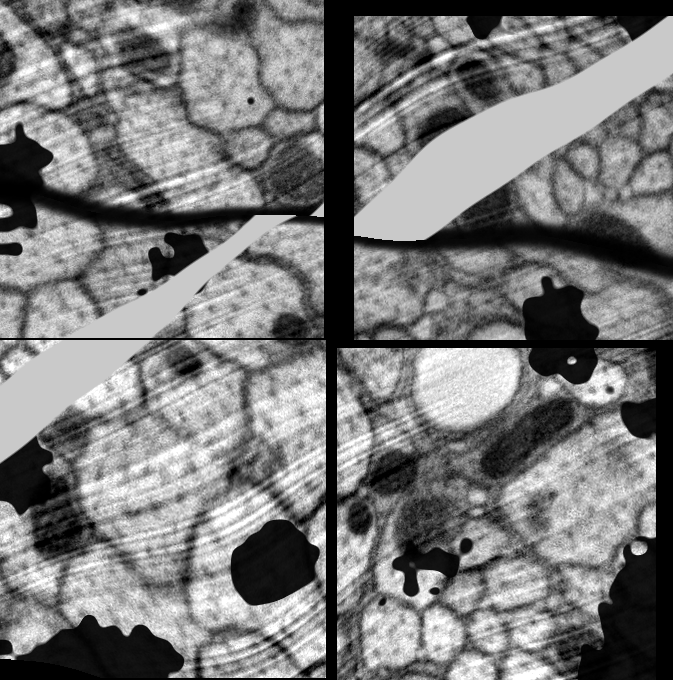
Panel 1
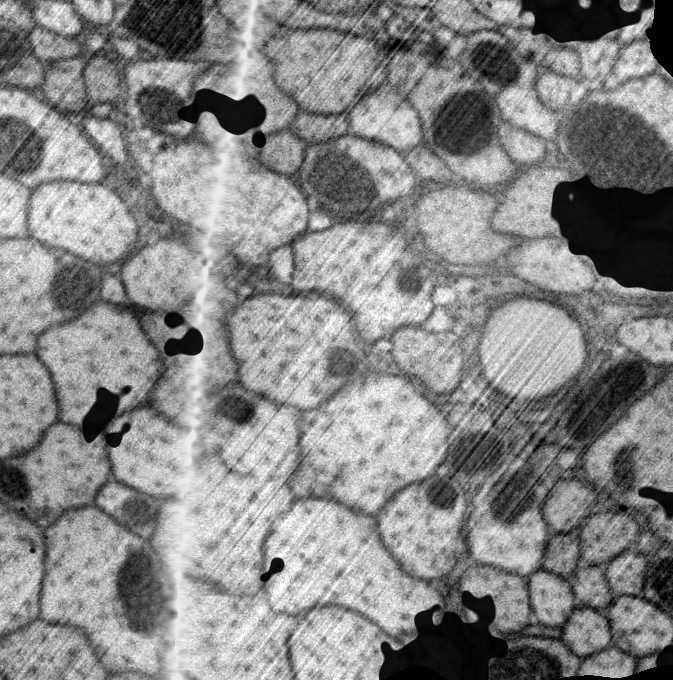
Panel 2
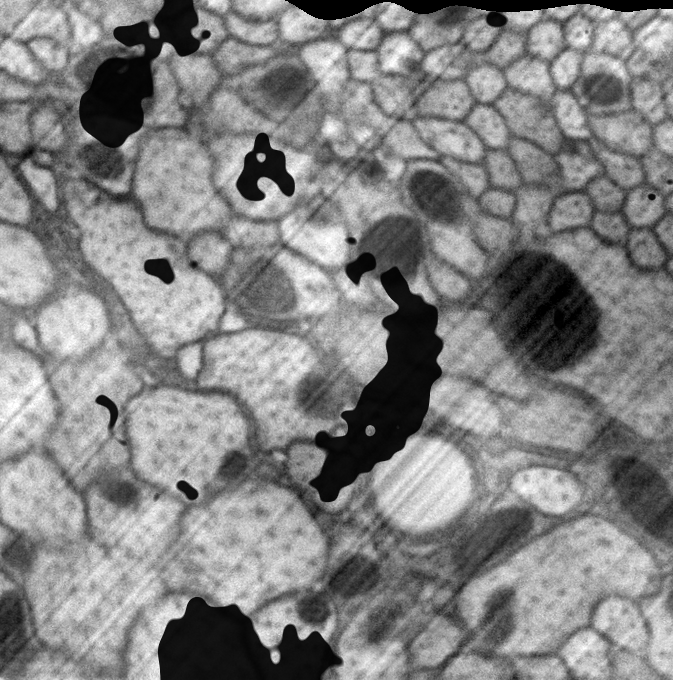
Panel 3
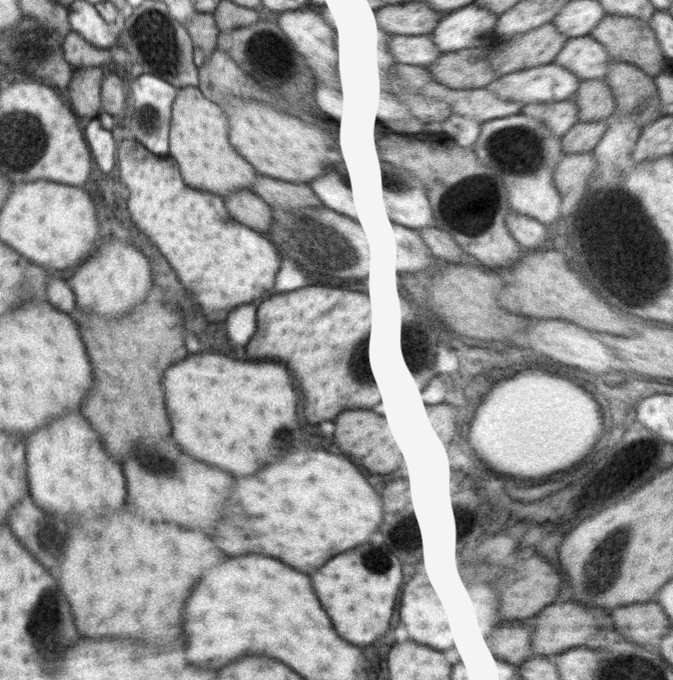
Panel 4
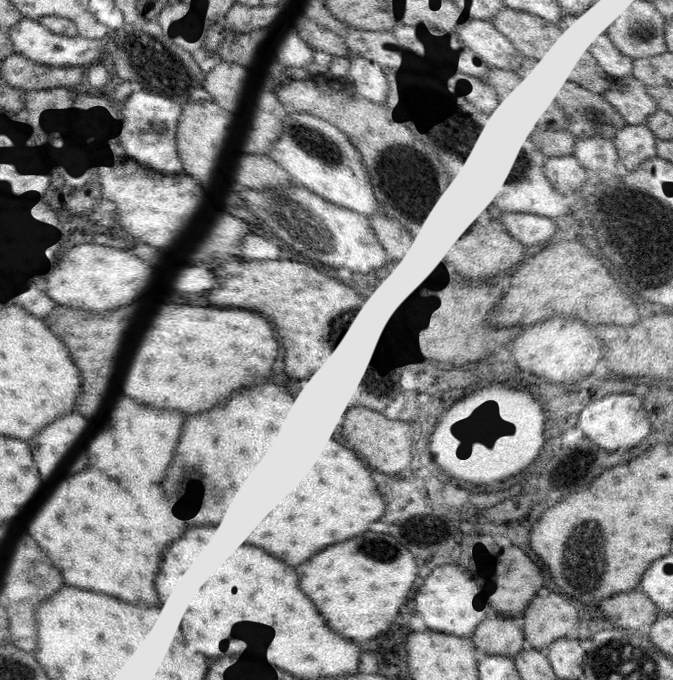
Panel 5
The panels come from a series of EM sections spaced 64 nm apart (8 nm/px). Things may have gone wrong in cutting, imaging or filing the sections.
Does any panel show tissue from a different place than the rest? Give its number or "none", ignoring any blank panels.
none

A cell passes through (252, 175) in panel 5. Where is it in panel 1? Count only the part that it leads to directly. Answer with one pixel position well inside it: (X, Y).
(280, 124)

